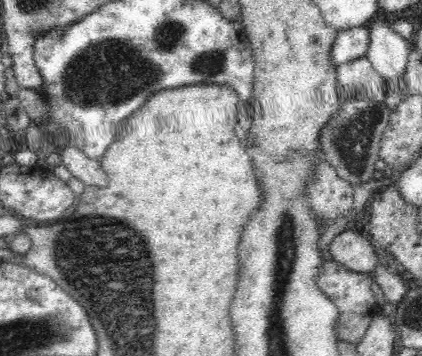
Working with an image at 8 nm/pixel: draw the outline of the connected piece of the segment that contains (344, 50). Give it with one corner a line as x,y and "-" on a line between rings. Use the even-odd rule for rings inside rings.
369,23
349,30
340,30
332,48
332,62
338,68
342,64
363,58
367,56
369,44

